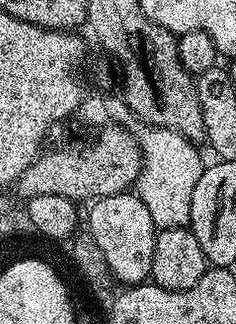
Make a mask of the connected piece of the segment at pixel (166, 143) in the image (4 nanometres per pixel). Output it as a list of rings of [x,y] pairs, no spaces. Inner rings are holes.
[[[144,127],[138,133],[139,148],[143,154],[142,172],[135,183],[135,192],[149,210],[155,226],[160,228],[184,228],[191,221],[193,189],[197,186],[205,167],[198,145],[168,128]]]

